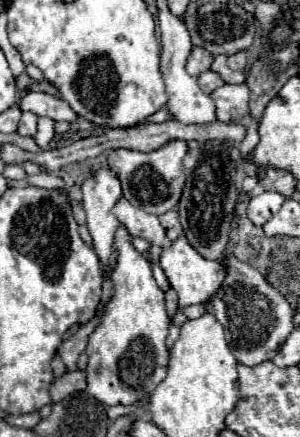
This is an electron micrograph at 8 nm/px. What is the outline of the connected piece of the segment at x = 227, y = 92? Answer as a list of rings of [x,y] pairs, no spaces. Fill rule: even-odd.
[[[223,85],[211,93],[215,107],[217,107],[217,119],[221,123],[239,123],[247,129],[247,135],[243,143],[239,145],[243,155],[249,155],[255,145],[259,143],[257,133],[257,119],[249,113],[249,89],[247,85]]]

